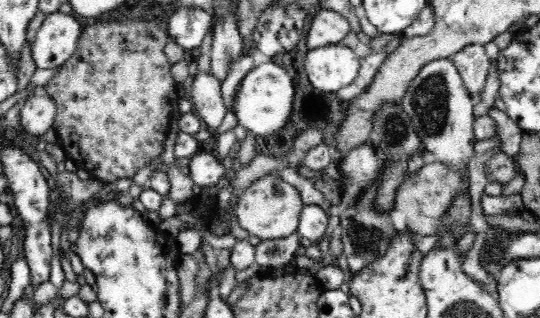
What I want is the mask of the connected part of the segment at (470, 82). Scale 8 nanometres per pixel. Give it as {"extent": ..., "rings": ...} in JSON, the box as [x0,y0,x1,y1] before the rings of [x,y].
{"extent":[450,45,490,100],"rings":[[[468,45],[450,57],[454,67],[458,70],[466,93],[470,98],[478,100],[483,92],[490,59],[485,52],[485,46]]]}

